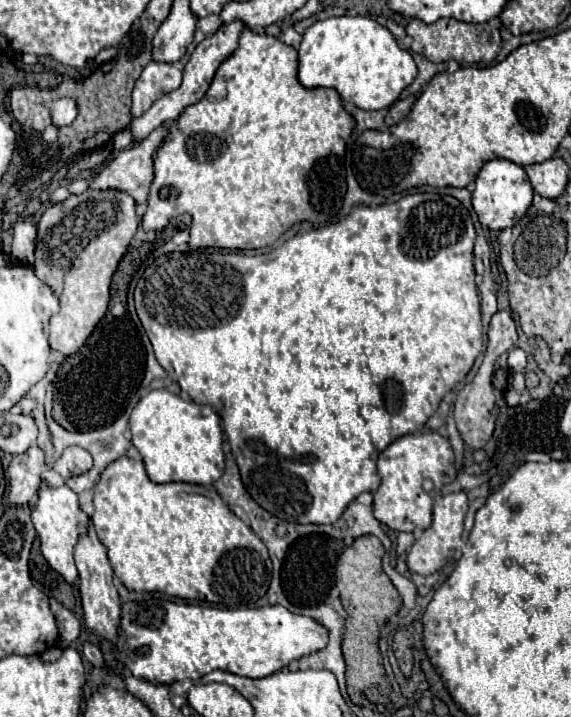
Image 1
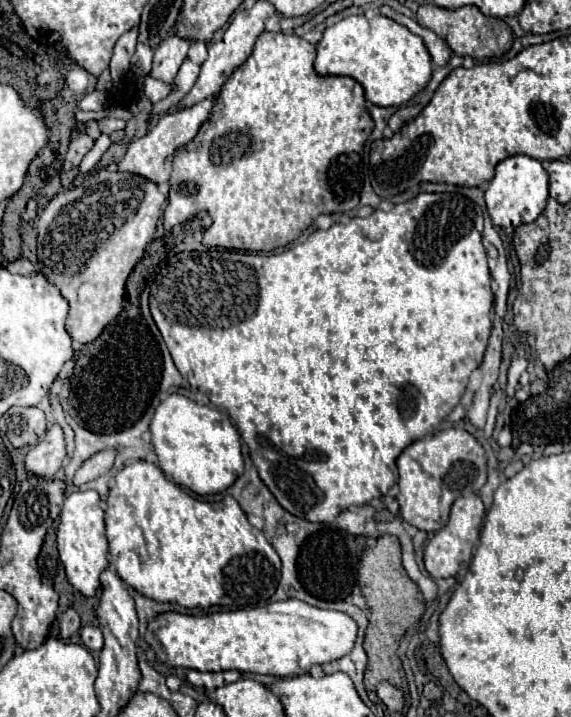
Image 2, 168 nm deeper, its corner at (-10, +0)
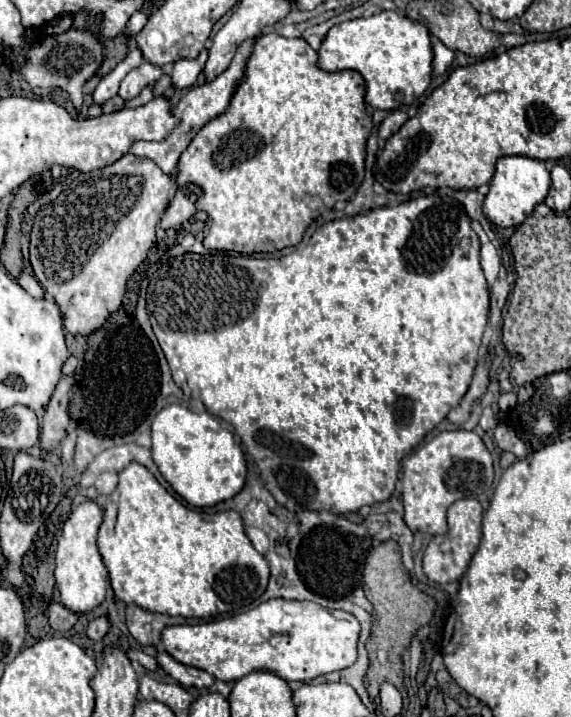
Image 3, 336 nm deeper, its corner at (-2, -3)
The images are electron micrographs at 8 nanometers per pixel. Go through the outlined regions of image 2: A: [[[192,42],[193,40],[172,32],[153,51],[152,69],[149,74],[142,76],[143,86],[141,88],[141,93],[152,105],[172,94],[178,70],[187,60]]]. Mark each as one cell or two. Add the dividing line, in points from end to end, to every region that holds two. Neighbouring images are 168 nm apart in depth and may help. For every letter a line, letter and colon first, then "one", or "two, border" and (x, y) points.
A: two, border (149, 74), (154, 78), (173, 82)

